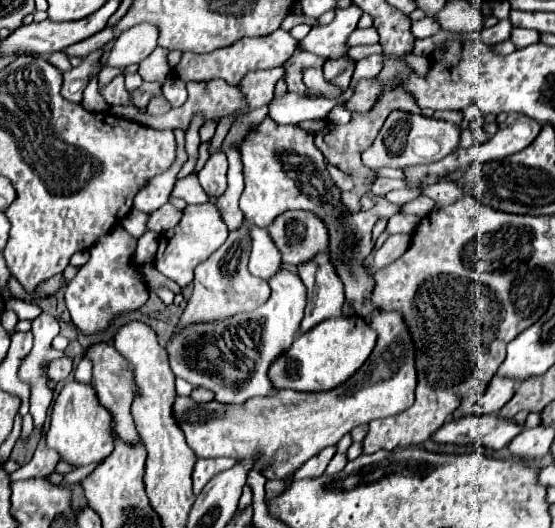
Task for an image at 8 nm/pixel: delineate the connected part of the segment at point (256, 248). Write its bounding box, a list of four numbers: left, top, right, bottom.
[248,225,282,281]

